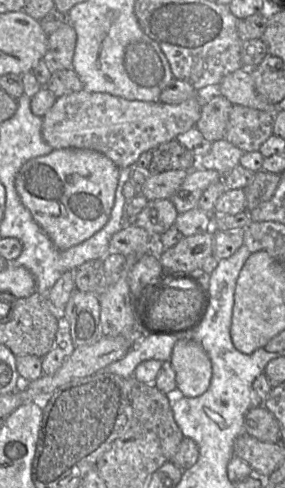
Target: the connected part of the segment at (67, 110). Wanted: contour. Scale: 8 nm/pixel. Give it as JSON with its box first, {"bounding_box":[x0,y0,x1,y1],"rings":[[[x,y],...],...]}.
{"bounding_box":[42,89,205,168],"rings":[[[84,89],[56,99],[42,118],[42,137],[53,149],[80,148],[101,152],[119,168],[133,168],[139,156],[195,127],[205,100],[198,95],[179,104],[128,100]]]}

